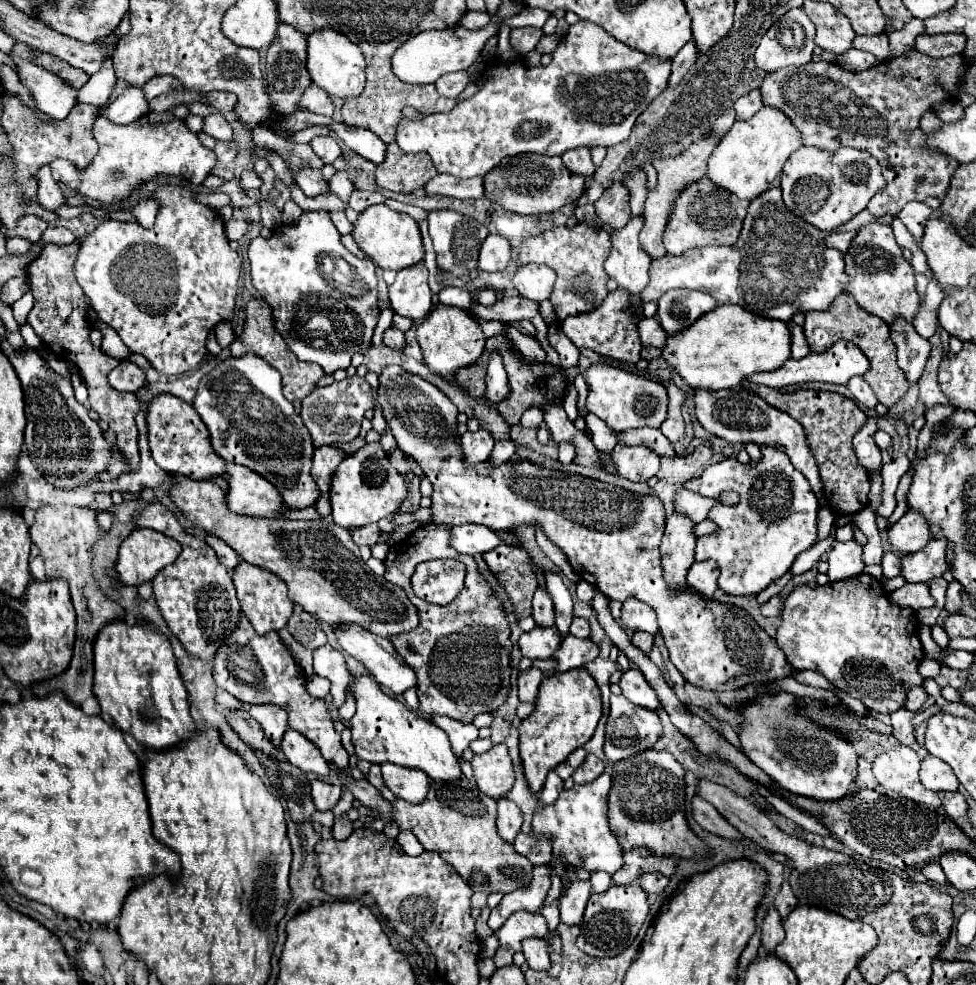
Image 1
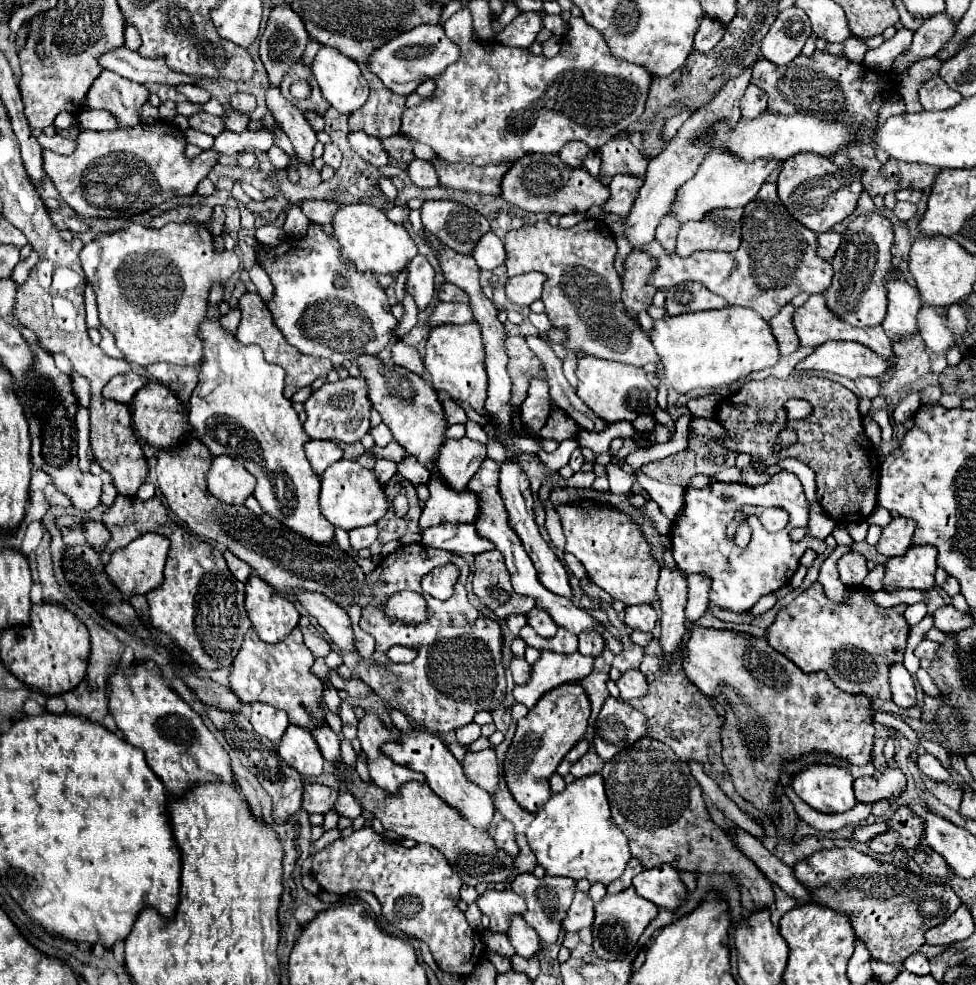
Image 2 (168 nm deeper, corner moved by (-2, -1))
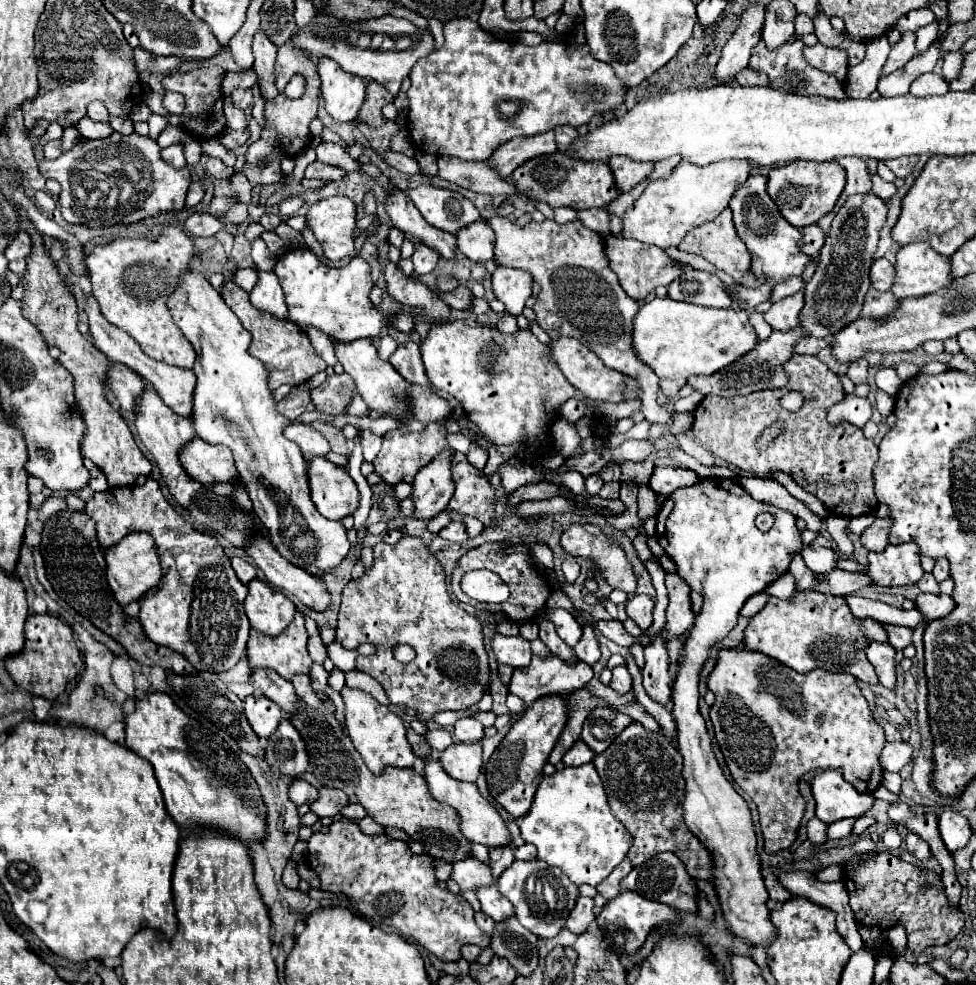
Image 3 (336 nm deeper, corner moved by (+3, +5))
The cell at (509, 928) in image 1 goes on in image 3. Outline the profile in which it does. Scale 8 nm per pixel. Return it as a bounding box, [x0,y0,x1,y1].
[452,857,496,889]

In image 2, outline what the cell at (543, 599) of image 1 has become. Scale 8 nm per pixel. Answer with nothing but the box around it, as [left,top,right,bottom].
[527,609,557,637]

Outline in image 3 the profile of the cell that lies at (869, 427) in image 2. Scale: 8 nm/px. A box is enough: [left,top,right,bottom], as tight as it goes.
[828,395,872,427]

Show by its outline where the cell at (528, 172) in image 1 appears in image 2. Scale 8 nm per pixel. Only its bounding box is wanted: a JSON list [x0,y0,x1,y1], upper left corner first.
[501,155,609,213]

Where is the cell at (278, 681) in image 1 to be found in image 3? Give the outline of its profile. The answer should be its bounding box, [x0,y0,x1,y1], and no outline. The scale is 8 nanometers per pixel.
[248,613,312,679]

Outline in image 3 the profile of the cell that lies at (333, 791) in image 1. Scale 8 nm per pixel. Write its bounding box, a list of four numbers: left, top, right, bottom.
[288,779,318,805]

